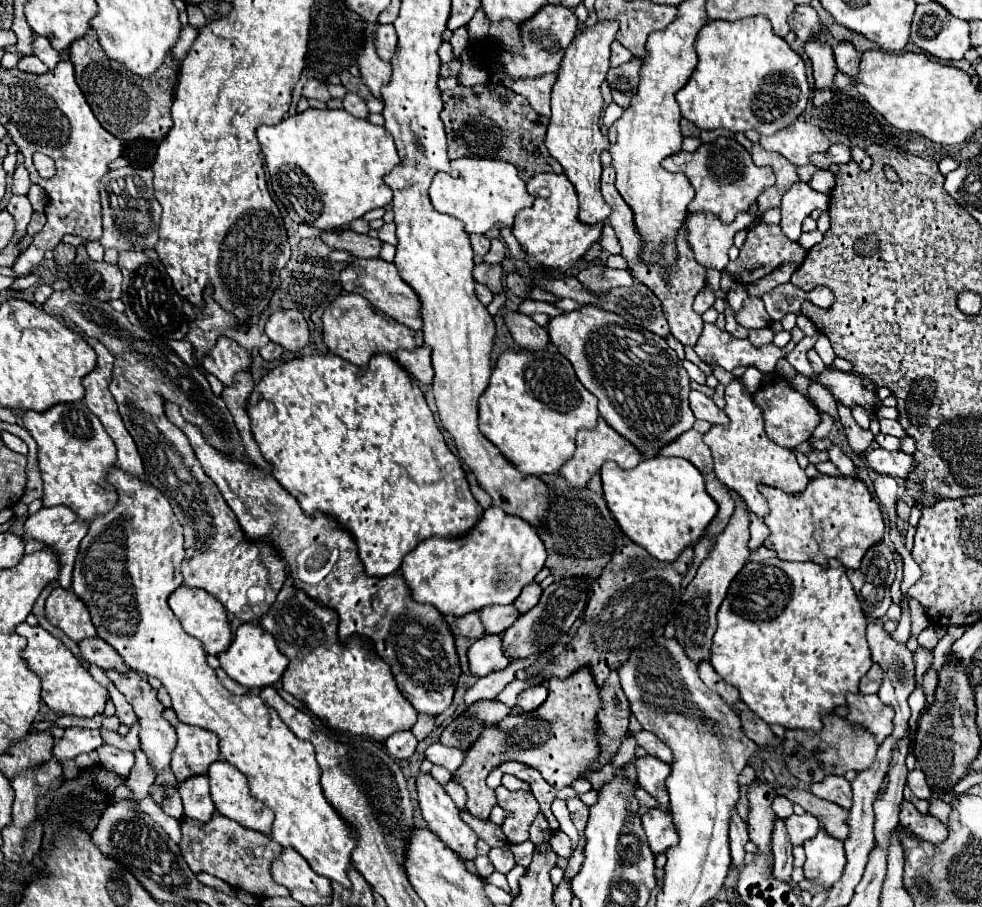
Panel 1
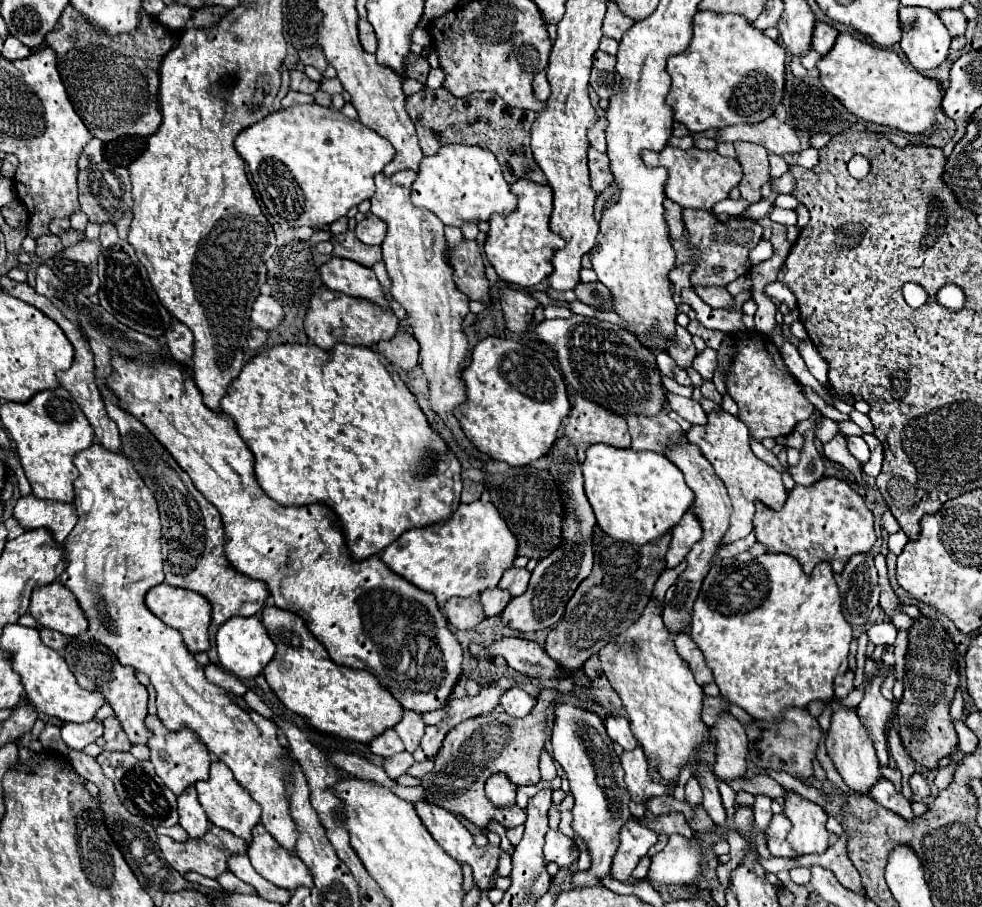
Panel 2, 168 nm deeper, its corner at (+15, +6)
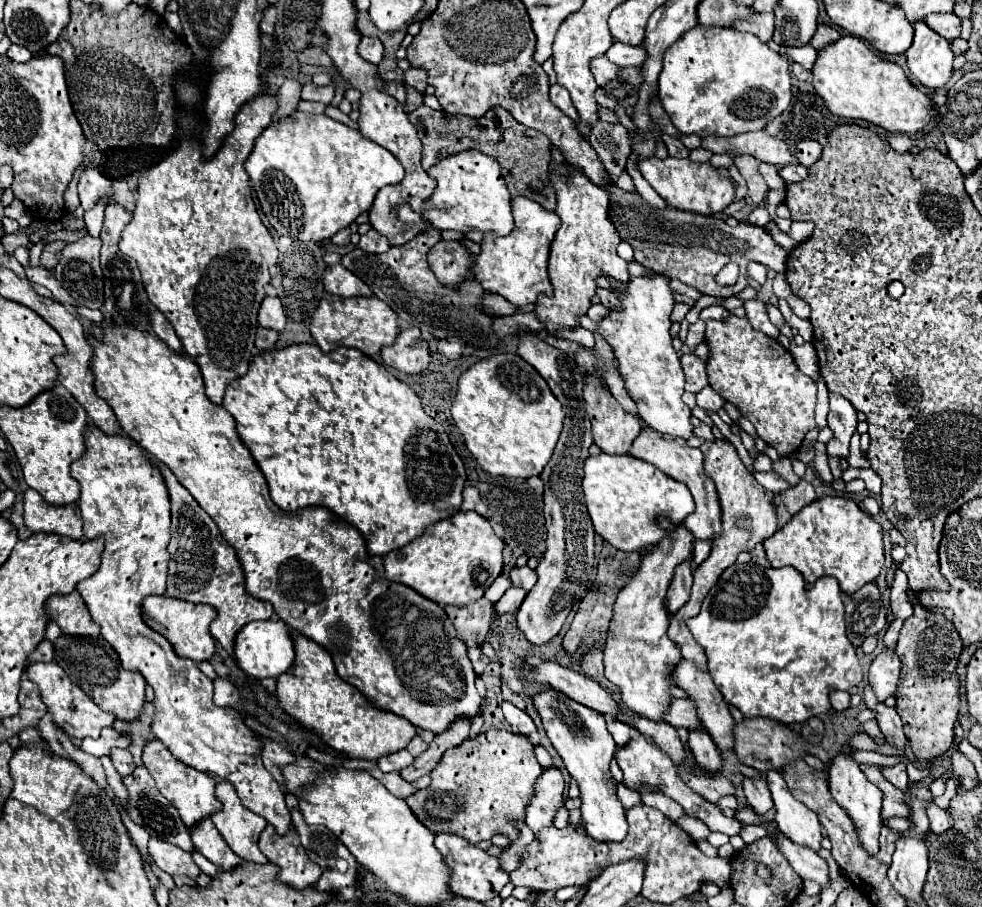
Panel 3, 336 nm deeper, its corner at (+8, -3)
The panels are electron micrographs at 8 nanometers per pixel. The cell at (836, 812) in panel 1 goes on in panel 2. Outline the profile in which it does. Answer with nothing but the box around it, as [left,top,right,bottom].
[728,775,788,799]

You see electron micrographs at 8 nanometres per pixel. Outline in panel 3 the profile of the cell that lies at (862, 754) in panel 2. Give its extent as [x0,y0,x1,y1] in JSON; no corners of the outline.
[829,754,883,856]

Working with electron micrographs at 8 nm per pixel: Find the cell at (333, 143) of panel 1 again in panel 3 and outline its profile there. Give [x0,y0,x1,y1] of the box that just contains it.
[245,110,405,242]

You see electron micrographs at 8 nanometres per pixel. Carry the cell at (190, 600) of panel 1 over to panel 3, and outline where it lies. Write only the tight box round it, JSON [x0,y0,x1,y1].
[141,596,215,662]

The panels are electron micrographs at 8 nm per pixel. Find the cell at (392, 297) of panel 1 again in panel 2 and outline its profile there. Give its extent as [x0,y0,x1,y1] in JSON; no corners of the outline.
[320,257,390,311]

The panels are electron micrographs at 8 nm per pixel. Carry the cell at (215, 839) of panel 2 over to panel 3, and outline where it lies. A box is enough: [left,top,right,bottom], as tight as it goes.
[149,838,199,878]

